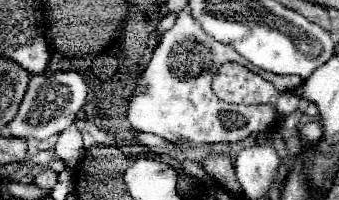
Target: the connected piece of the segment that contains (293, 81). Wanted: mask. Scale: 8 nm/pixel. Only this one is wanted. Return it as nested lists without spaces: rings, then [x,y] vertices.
[[[271,76],[271,82],[277,84],[279,90],[291,90],[291,88],[297,88],[303,84],[303,78],[301,76]]]

